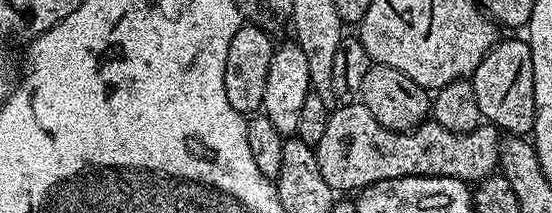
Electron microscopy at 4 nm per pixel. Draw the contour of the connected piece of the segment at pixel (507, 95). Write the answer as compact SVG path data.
M501 38L488 50L478 69L472 72L470 82L480 114L491 126L512 137L524 137L531 132L536 124L536 98L534 61L528 42L523 38Z

